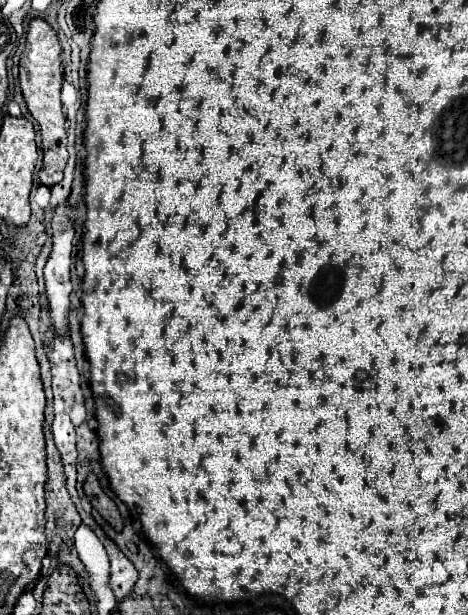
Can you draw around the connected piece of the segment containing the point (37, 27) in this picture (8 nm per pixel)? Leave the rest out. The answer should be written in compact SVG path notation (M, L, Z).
M34 18L28 28L26 48L20 56L20 86L22 86L24 100L28 104L28 110L36 118L42 134L44 160L40 170L40 182L44 186L54 186L62 180L62 172L68 160L68 152L66 152L68 122L62 116L62 106L60 106L60 88L62 88L60 52L62 52L62 46L58 42L58 32L46 20Z

